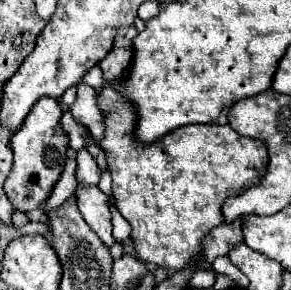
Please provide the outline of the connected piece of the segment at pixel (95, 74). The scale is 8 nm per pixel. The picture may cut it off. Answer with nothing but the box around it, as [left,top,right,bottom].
[81,66,103,88]

